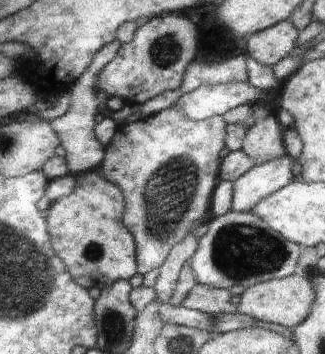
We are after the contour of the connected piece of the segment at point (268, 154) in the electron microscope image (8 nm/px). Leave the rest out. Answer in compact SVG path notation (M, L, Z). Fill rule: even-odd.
M264 114L263 119L246 130L242 152L253 159L256 165L277 161L288 154L275 116Z

